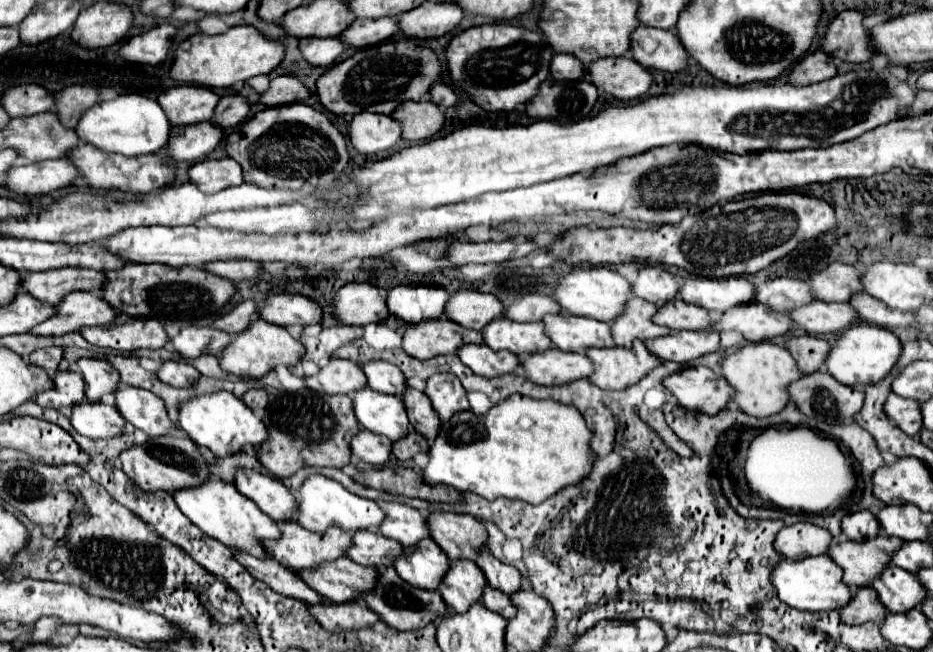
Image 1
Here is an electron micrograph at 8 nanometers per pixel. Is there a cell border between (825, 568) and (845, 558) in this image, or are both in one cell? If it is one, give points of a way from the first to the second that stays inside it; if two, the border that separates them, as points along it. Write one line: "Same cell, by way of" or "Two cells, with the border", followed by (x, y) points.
Two cells, with the border (827, 554), (843, 570), (842, 580), (844, 581), (844, 584), (847, 584), (853, 590)

